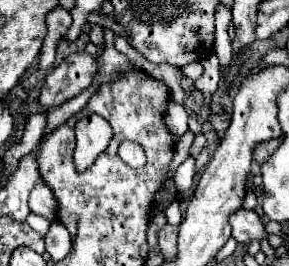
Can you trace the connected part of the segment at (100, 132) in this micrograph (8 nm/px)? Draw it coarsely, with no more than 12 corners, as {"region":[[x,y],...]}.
{"region":[[92,114],[75,126],[74,165],[88,169],[112,139],[110,124]]}

